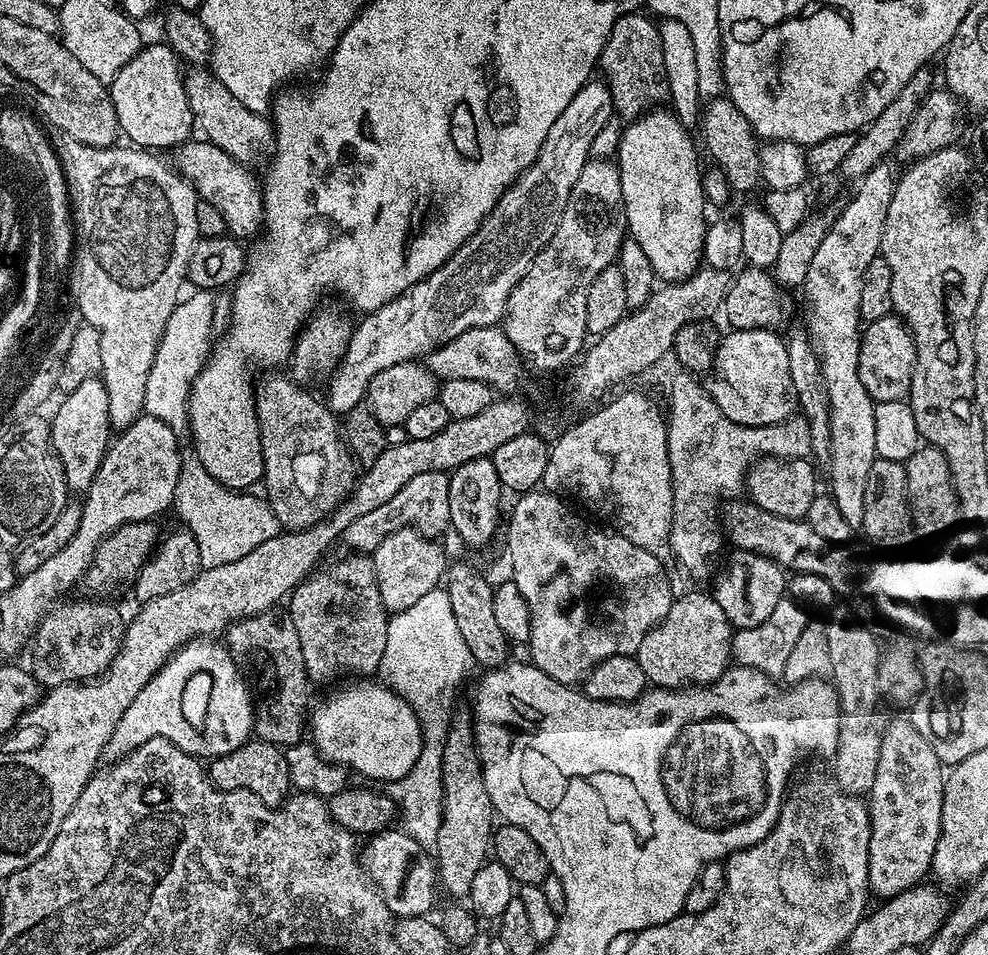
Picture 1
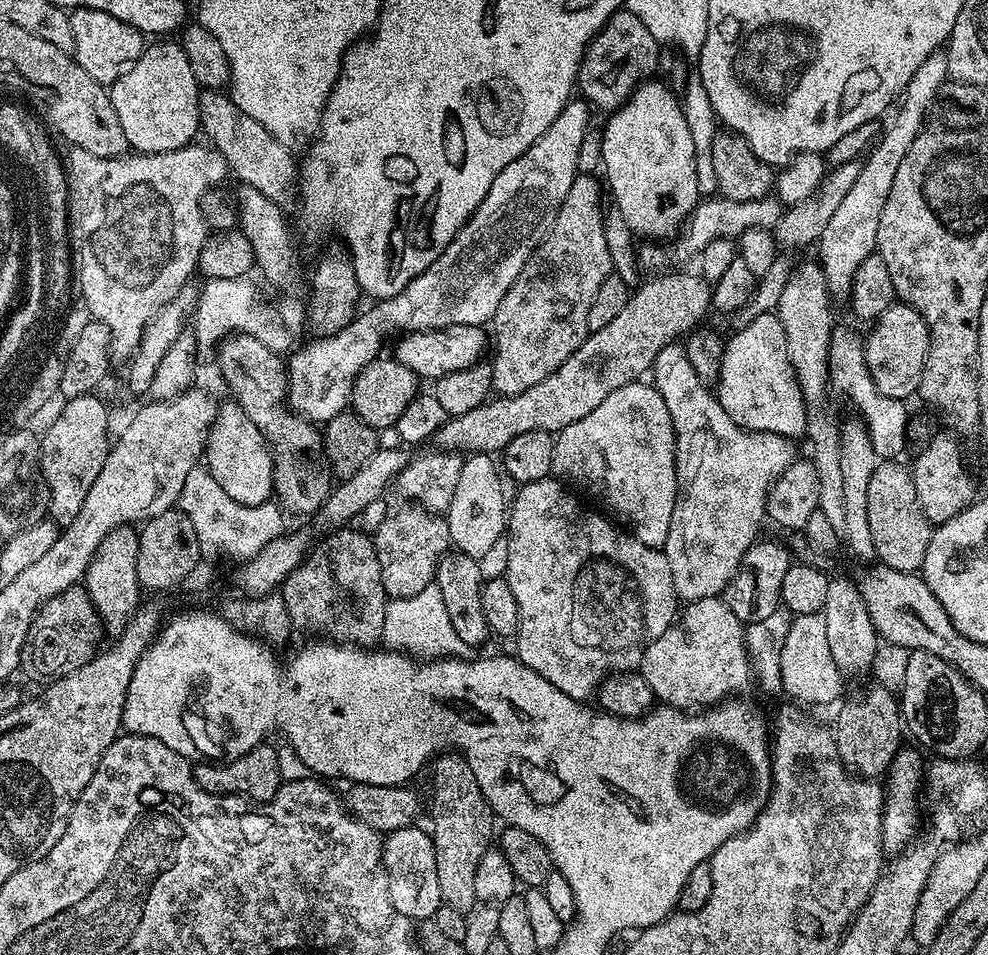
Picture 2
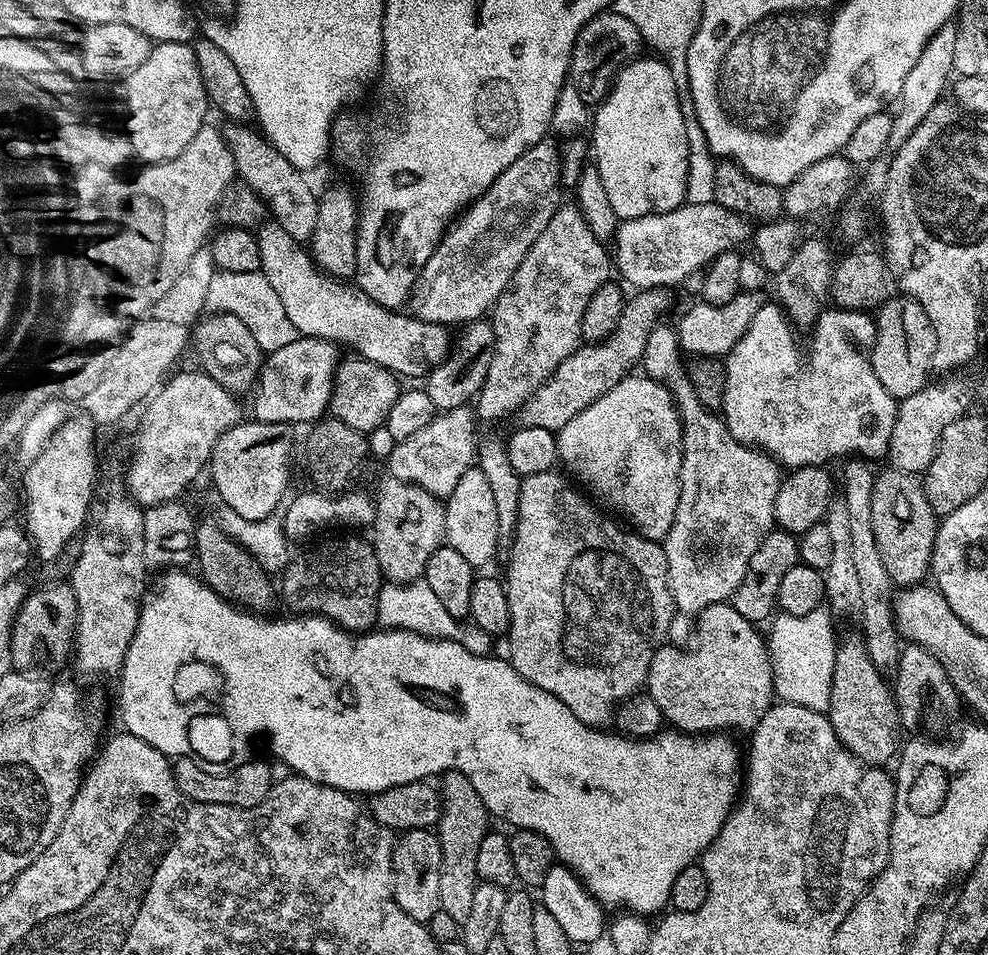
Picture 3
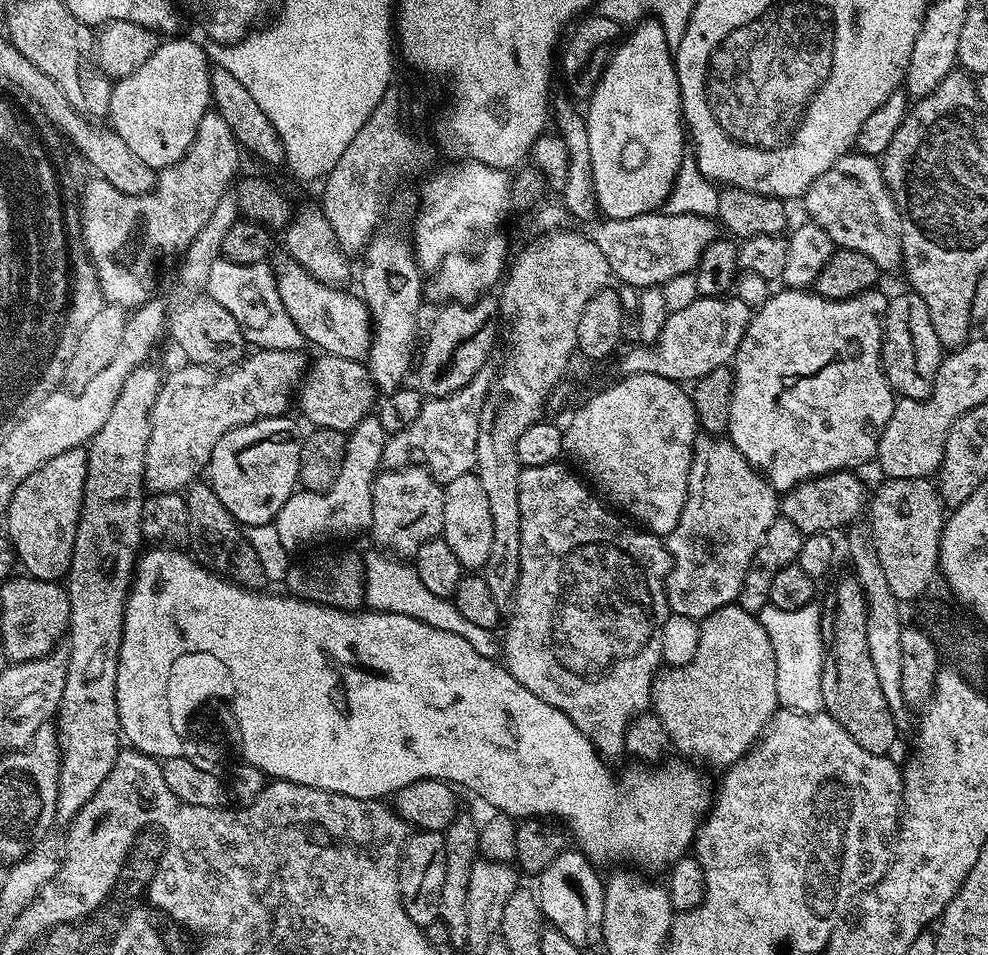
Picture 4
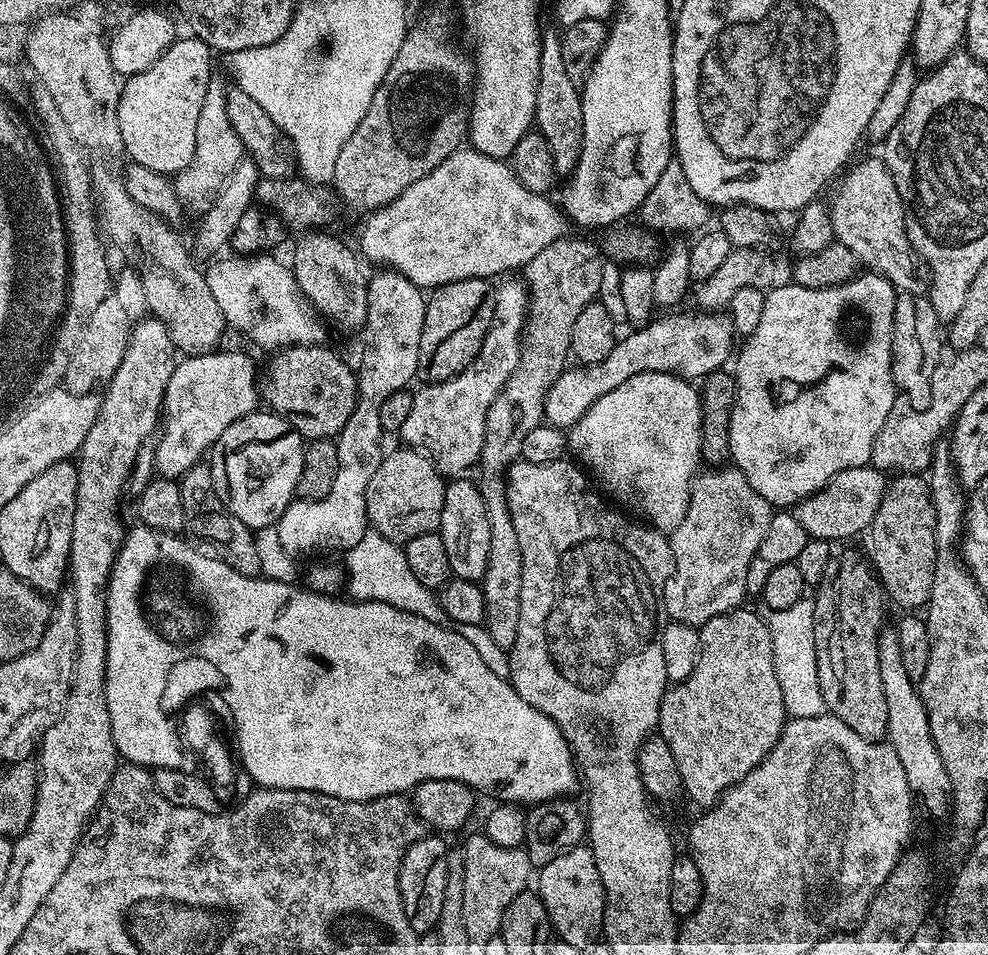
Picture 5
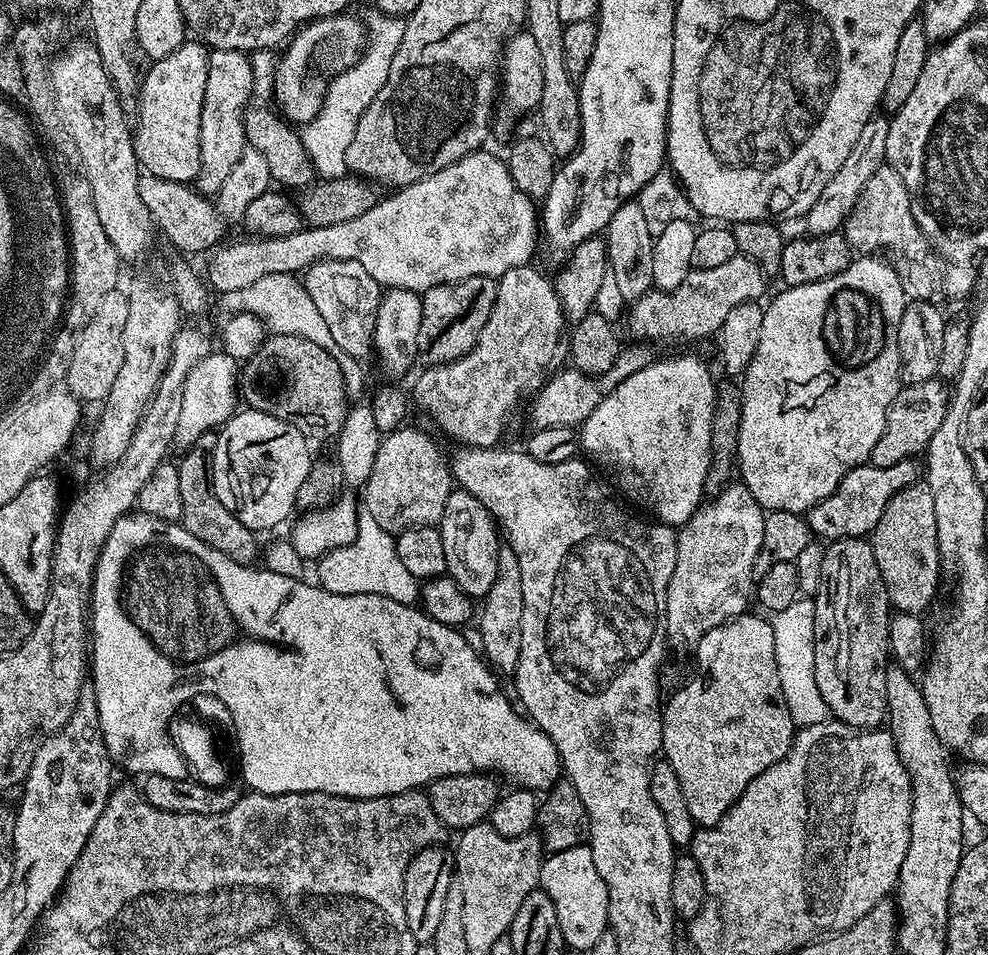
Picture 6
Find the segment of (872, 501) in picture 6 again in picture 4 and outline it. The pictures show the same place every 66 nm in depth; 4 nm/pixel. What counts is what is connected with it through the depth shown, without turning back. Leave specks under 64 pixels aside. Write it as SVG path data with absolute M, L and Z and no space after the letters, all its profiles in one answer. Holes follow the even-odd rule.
M852 470L842 472L827 472L824 476L814 476L810 480L801 480L798 486L783 493L778 500L778 512L783 519L794 522L798 530L804 536L813 536L819 532L834 533L847 529L857 523L866 512L866 492L864 496L864 484L859 480L857 473Z

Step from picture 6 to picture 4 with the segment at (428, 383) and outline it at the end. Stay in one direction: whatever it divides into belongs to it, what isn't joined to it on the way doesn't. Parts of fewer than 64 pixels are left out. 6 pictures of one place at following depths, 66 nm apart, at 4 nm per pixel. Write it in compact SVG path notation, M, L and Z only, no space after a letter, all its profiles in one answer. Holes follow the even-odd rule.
M491 363L482 366L462 390L449 396L433 396L425 399L422 410L414 422L401 432L393 432L387 437L384 448L383 467L411 468L423 466L434 479L447 486L451 480L473 471L476 467L476 447L478 446L478 418L486 394L494 379Z

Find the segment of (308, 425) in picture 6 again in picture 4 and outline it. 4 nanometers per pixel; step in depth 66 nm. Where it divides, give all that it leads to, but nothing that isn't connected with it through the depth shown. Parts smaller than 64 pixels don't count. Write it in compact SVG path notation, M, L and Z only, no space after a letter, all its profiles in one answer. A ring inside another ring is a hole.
M327 354L311 361L306 379L298 392L298 404L304 416L316 428L333 428L348 434L377 407L378 384L359 360L347 360Z

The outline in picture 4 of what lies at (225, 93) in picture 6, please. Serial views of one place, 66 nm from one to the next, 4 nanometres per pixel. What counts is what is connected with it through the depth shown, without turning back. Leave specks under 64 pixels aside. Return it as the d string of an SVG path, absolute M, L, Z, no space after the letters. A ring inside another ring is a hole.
M210 110L202 118L194 134L194 142L188 147L188 153L177 164L159 169L153 191L135 196L116 190L114 186L110 186L110 182L99 178L89 179L85 183L80 198L78 230L84 234L82 243L92 258L100 279L100 289L107 303L132 310L155 293L152 291L156 288L156 272L151 264L159 256L179 257L190 246L190 242L194 242L198 230L202 230L202 226L206 226L210 219L210 214L214 214L214 206L218 206L218 202L233 187L241 171L240 156L242 157L242 149L236 143L230 126L226 126L226 121L215 110Z

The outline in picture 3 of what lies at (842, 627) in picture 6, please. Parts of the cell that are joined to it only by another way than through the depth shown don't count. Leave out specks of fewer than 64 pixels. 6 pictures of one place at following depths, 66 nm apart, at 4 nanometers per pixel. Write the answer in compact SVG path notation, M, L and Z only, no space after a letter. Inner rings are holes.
M841 639L836 645L834 682L830 686L830 706L826 713L834 726L834 734L867 764L887 765L887 760L897 755L902 744L902 725L896 709L893 689L884 681L885 673L874 666L863 639Z

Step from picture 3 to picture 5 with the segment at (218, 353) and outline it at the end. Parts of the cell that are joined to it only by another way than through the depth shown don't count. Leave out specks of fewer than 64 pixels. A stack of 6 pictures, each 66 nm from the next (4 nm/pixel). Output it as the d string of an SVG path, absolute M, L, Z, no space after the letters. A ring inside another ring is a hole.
M112 164L93 166L90 188L97 205L102 209L102 228L107 237L109 234L114 243L121 244L124 248L136 248L136 260L140 263L140 284L144 287L144 300L152 307L151 315L168 328L177 353L184 356L201 356L207 352L217 351L219 344L216 343L224 332L226 317L207 286L207 278L201 265L198 266L192 261L193 253L190 248L188 253L183 238L172 229L175 227L169 226L150 210L138 206L138 202L134 202L134 198L126 194L124 177L119 171L116 173L116 168Z

